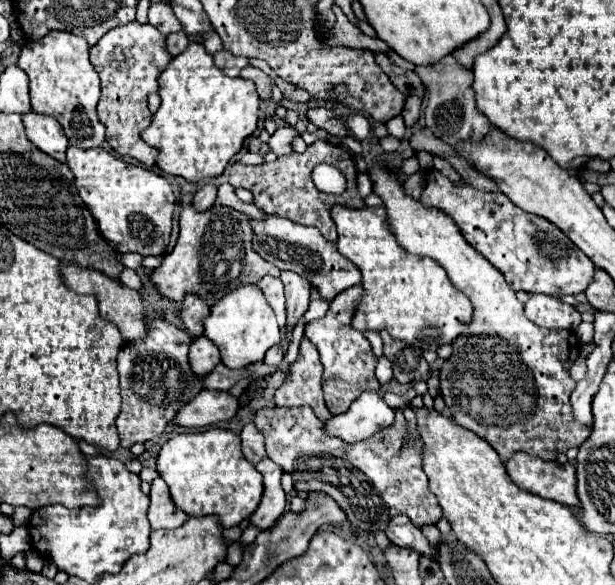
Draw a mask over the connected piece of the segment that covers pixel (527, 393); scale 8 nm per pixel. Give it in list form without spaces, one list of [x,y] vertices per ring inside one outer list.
[[[371,164],[369,180],[373,184],[373,192],[385,204],[389,230],[393,236],[397,236],[399,246],[403,246],[403,250],[407,250],[409,254],[429,256],[439,262],[453,286],[457,290],[463,290],[473,304],[471,324],[467,332],[463,332],[463,336],[457,336],[457,340],[453,340],[453,352],[443,362],[439,374],[441,396],[445,398],[445,404],[451,410],[455,422],[487,440],[497,450],[503,462],[507,462],[509,456],[513,456],[515,452],[527,452],[541,460],[555,460],[557,454],[563,454],[573,446],[581,446],[589,438],[591,426],[579,424],[575,420],[569,402],[569,396],[577,384],[571,378],[571,366],[577,360],[581,348],[577,336],[569,330],[547,330],[529,322],[523,312],[523,304],[517,300],[503,274],[463,240],[463,234],[459,232],[459,226],[451,220],[451,216],[435,208],[423,208],[419,200],[407,196],[401,182],[395,174],[387,170],[387,166]]]

